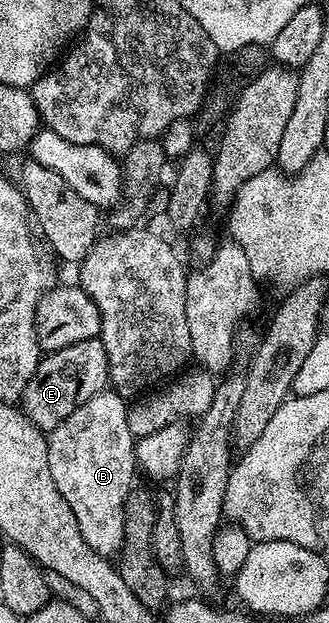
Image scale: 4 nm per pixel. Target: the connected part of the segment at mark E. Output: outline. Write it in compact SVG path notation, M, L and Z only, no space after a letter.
M101 337L68 344L68 348L51 350L39 361L20 403L27 420L43 432L55 430L80 403L92 400L101 390L111 385L108 352L104 352Z

